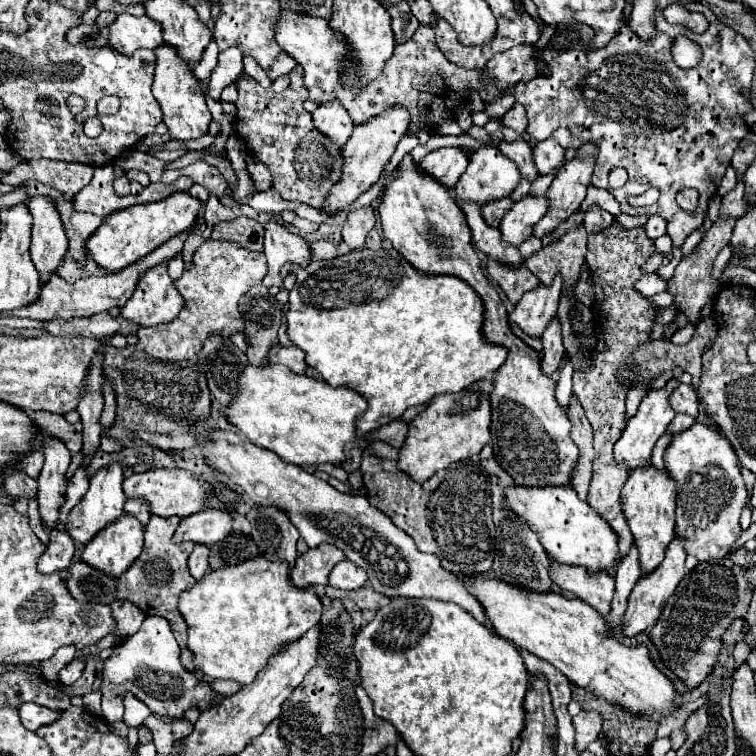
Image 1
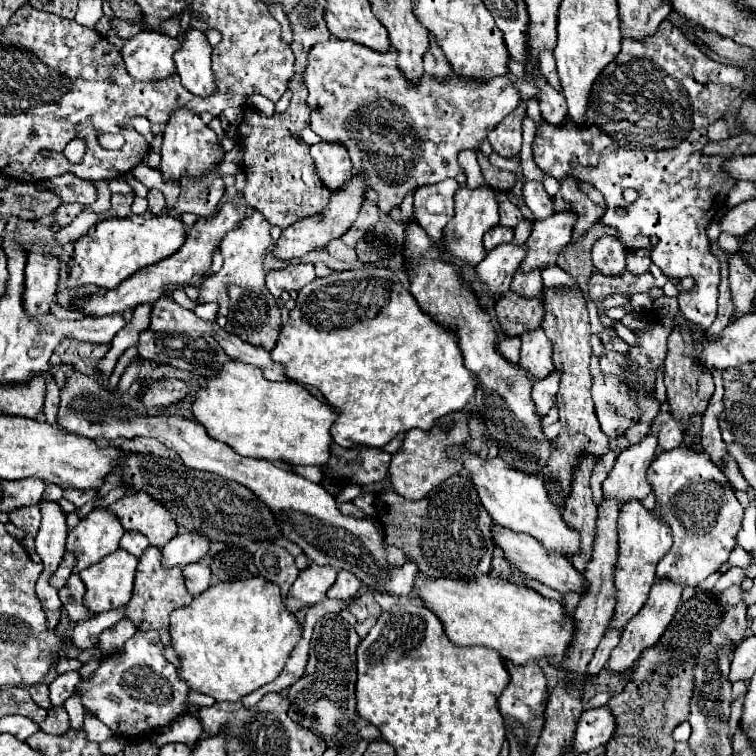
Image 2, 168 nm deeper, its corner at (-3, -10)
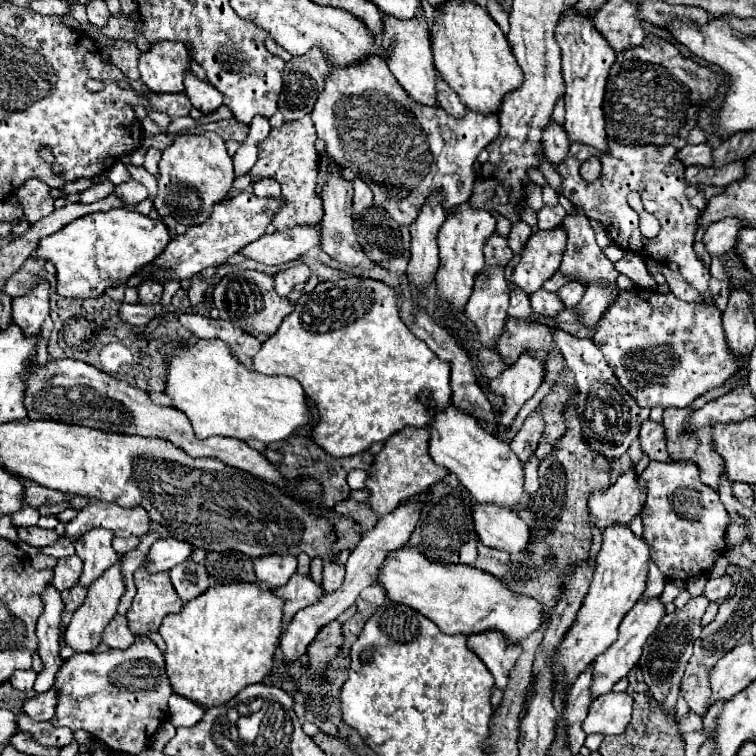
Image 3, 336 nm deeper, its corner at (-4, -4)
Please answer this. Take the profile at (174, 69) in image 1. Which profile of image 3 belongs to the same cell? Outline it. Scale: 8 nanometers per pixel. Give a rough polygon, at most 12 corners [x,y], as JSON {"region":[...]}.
{"region":[[178,132],[154,208],[186,226],[228,198],[232,158],[216,132]]}

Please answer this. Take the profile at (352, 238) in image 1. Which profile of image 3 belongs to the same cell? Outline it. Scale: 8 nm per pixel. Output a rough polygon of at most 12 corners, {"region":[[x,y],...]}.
{"region":[[354,180],[354,216],[374,204],[372,190]]}

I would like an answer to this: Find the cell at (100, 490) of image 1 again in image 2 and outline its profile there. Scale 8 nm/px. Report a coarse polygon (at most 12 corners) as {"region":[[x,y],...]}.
{"region":[[93,510],[67,536],[73,572],[115,552],[123,528]]}

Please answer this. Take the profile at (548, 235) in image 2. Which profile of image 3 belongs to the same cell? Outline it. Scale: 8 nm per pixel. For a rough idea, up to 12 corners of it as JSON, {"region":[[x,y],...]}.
{"region":[[566,230],[530,236],[512,282],[536,292],[558,270]]}

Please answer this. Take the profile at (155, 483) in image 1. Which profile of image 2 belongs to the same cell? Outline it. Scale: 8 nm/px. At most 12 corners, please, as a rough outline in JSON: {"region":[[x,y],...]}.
{"region":[[145,492],[113,502],[125,532],[155,548],[177,534],[167,510]]}

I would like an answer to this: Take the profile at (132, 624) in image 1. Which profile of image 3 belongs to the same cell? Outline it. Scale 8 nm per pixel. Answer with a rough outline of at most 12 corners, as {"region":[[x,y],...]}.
{"region":[[126,616],[108,622],[102,642],[110,648],[128,648],[134,634]]}

